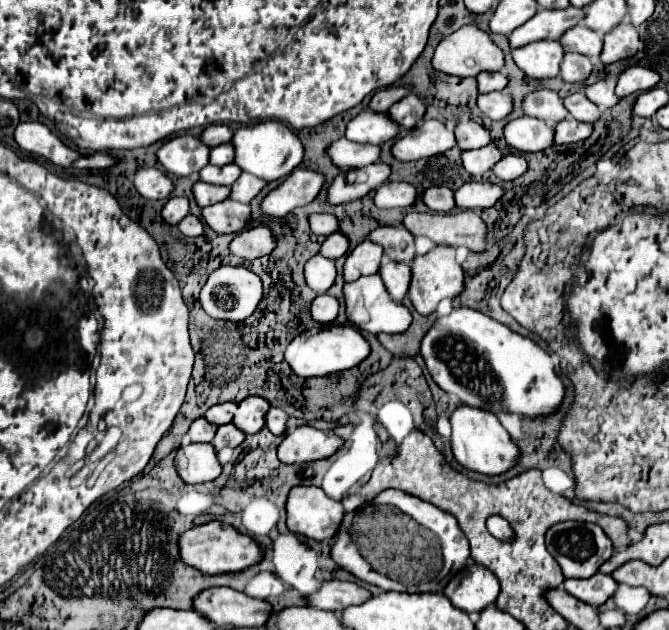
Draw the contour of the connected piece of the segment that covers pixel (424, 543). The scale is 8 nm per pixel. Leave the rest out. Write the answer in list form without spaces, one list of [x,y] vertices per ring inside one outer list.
[[[388,489],[372,499],[364,509],[356,511],[350,529],[340,529],[332,545],[332,559],[342,569],[350,571],[358,579],[380,587],[382,591],[402,591],[402,593],[442,593],[452,579],[452,573],[460,573],[470,557],[470,547],[466,535],[460,531],[454,515],[418,499],[408,493]]]

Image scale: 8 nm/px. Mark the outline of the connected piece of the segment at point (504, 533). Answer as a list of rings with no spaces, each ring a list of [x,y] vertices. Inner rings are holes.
[[[498,515],[488,517],[486,527],[488,527],[488,531],[490,531],[496,539],[500,539],[500,541],[510,541],[510,539],[514,537],[510,523],[506,523],[506,521],[504,521],[502,517],[498,517]]]

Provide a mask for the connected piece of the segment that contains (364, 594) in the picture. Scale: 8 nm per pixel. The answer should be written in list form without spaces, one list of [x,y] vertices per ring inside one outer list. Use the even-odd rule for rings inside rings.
[[[324,581],[322,589],[308,597],[308,603],[318,607],[318,609],[342,613],[344,607],[366,603],[370,597],[372,597],[372,593],[364,587],[358,587],[356,583],[350,583],[350,581]]]

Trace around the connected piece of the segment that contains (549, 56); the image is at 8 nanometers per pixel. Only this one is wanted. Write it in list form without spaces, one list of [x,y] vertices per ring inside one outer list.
[[[536,41],[512,51],[516,65],[532,79],[558,77],[564,49],[558,41]]]

